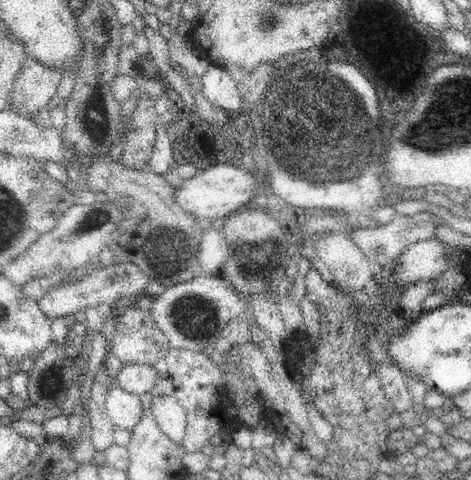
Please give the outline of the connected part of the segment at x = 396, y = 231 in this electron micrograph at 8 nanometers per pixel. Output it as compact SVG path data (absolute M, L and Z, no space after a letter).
M427 211L416 213L413 216L397 214L390 222L383 222L381 226L373 229L354 228L349 234L350 242L362 250L366 258L372 262L374 268L381 269L394 262L411 244L432 239L435 236L434 230L440 224L444 224L442 218Z

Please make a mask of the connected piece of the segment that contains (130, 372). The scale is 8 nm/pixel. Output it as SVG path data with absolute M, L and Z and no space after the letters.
M132 363L123 366L117 376L117 382L126 393L130 392L141 397L156 386L159 377L156 367Z

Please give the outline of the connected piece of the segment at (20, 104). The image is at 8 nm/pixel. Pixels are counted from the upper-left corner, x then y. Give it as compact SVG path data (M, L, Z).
M31 57L24 60L16 80L12 82L8 110L18 116L32 118L32 114L46 107L57 95L61 74L57 68L44 66Z

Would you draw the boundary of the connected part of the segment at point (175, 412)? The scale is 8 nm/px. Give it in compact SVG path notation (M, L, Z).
M170 396L152 399L151 409L159 429L174 444L180 444L186 434L186 409Z

